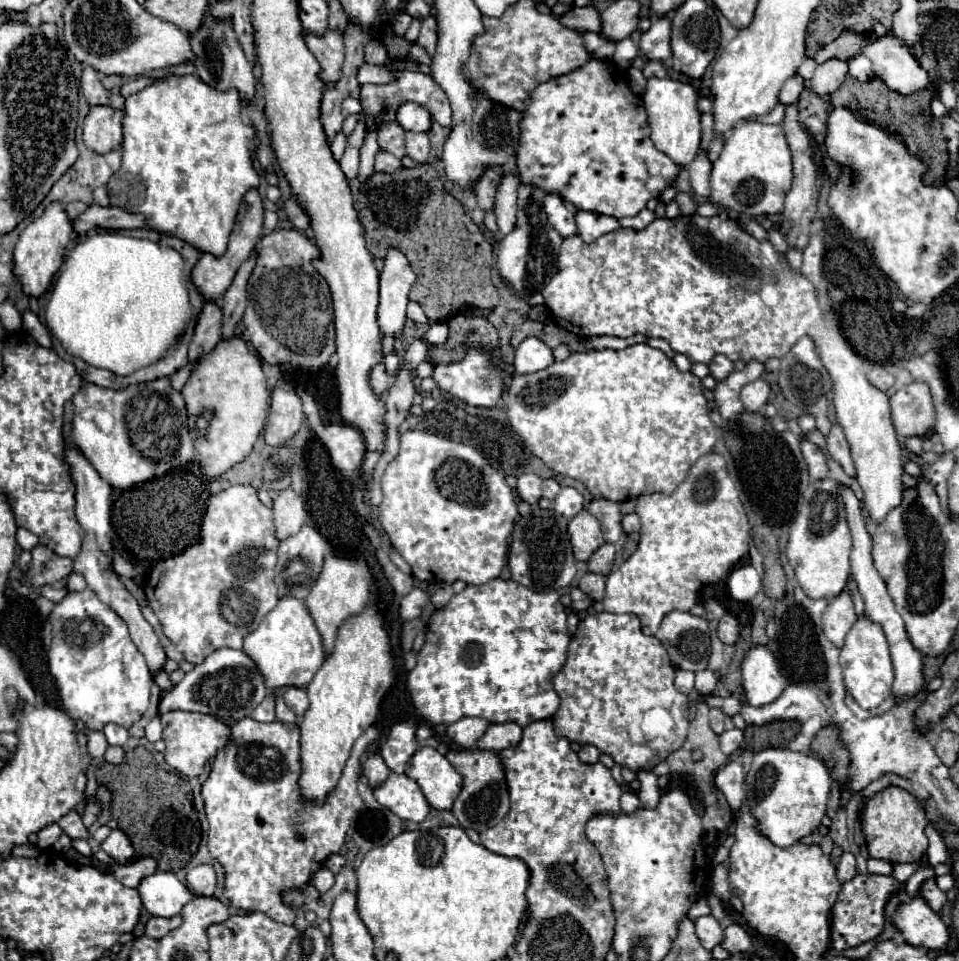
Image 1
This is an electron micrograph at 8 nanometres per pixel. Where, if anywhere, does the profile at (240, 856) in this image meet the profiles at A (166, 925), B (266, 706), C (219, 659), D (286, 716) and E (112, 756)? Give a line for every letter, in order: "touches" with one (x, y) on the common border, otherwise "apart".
A: apart
B: touches (261, 721)
C: touches (241, 719)
D: touches (286, 722)
E: apart

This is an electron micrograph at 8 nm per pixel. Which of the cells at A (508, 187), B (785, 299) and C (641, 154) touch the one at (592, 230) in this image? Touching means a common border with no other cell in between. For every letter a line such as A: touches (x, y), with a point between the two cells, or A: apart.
A: apart
B: touches (598, 238)
C: touches (600, 213)

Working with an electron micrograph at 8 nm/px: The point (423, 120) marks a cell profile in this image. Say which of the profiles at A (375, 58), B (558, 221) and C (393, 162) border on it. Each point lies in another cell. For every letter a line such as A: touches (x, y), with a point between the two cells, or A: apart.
A: apart
B: apart
C: apart

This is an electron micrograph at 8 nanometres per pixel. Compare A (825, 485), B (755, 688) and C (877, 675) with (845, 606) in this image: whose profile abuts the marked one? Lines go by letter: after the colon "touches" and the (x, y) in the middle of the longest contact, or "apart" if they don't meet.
A: touches (837, 595)
B: apart
C: touches (848, 632)

